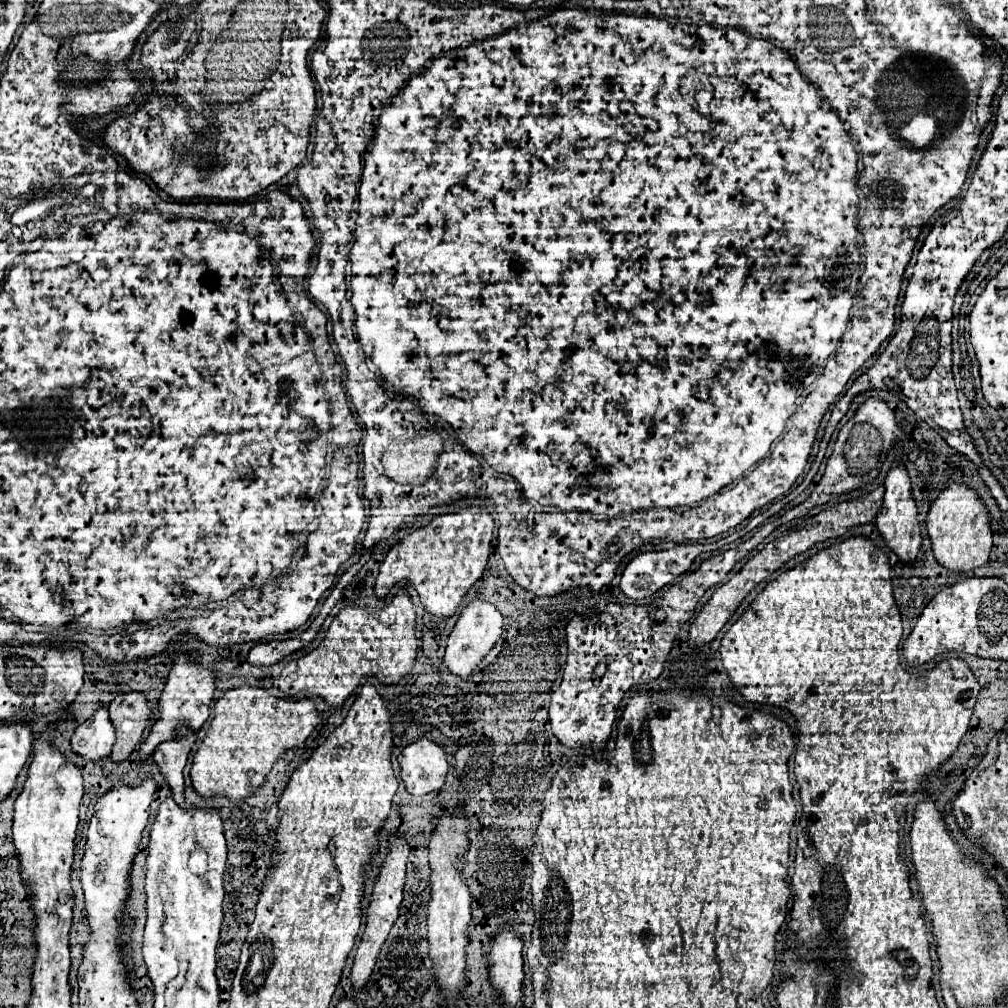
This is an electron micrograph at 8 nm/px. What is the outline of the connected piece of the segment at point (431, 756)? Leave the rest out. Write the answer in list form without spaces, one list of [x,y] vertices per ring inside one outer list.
[[[419,739],[405,745],[397,759],[401,765],[401,779],[411,795],[425,795],[443,787],[449,765],[441,745]]]

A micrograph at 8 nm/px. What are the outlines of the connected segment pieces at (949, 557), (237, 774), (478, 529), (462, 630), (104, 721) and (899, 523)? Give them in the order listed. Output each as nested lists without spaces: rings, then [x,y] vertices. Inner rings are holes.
[[[955,483],[939,493],[939,497],[933,501],[929,515],[927,515],[927,533],[931,537],[931,549],[935,559],[955,571],[971,571],[975,567],[981,567],[989,561],[991,551],[991,513],[983,499],[973,491],[971,487],[963,483]]]
[[[261,687],[229,689],[215,703],[215,717],[205,739],[193,755],[191,781],[193,789],[203,795],[227,795],[239,801],[251,795],[271,771],[273,763],[285,749],[301,747],[319,723],[315,699],[279,699]]]
[[[471,505],[457,513],[435,515],[427,525],[411,529],[409,535],[387,551],[375,581],[377,597],[385,597],[401,581],[413,583],[429,613],[437,617],[451,617],[457,611],[463,595],[485,571],[493,527],[495,523],[491,513],[485,507]]]
[[[471,599],[467,603],[467,607],[463,607],[449,639],[447,639],[447,649],[445,649],[445,657],[443,663],[449,667],[451,673],[467,679],[475,667],[479,665],[479,661],[489,653],[489,649],[497,643],[501,629],[503,627],[503,617],[497,611],[495,605],[491,605],[489,601],[481,601],[481,599]]]
[[[101,705],[87,721],[83,721],[71,737],[71,749],[83,755],[87,761],[107,757],[111,753],[113,743],[115,743],[115,727],[111,725],[107,705]]]
[[[895,461],[891,465],[889,473],[887,473],[885,499],[883,499],[883,507],[877,513],[875,523],[877,523],[879,533],[885,537],[887,547],[891,551],[895,551],[901,561],[913,561],[917,557],[917,551],[919,551],[919,545],[921,545],[919,509],[917,509],[917,501],[913,499],[913,493],[911,493],[911,477],[899,461]]]

